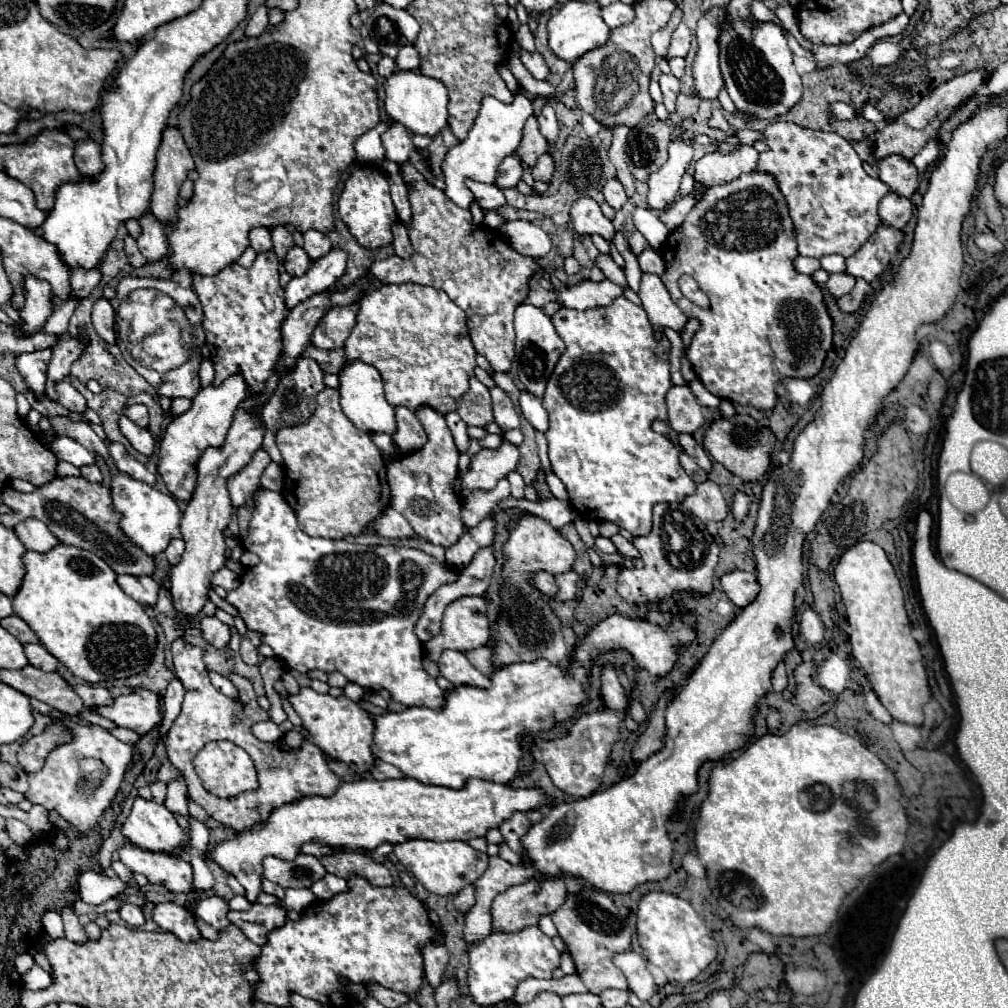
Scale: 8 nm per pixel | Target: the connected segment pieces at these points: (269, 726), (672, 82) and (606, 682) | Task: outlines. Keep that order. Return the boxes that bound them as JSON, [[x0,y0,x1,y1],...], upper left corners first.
[[252,720,282,742],[660,74,680,112],[602,668,628,712]]

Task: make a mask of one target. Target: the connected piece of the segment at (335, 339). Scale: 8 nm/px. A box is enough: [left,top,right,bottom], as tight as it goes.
[312,304,358,350]

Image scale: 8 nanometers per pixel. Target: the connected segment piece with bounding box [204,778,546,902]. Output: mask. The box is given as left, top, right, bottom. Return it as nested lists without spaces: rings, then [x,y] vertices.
[[[362,778],[354,782],[340,782],[336,792],[332,796],[306,796],[292,804],[284,804],[270,812],[270,816],[262,822],[256,822],[250,830],[236,832],[230,840],[224,840],[214,846],[212,852],[204,854],[204,858],[212,858],[220,868],[224,868],[230,876],[234,876],[244,888],[246,898],[250,902],[256,902],[256,896],[262,890],[262,860],[266,856],[274,856],[280,860],[293,861],[302,844],[316,842],[316,844],[328,844],[328,846],[342,846],[350,850],[374,850],[382,842],[396,844],[404,840],[434,840],[434,842],[446,842],[446,840],[470,840],[476,836],[484,836],[490,828],[498,828],[502,820],[508,820],[516,810],[528,812],[538,808],[540,802],[544,802],[546,796],[540,788],[534,790],[516,790],[506,784],[494,784],[486,780],[468,780],[462,790],[452,790],[444,786],[428,786],[412,778],[402,780],[374,780],[374,778]]]

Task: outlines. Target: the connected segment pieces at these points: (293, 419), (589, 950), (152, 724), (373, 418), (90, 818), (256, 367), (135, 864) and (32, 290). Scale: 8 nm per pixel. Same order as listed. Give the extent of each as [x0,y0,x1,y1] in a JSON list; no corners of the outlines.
[[262,358,324,468],[552,890,632,994],[96,688,164,734],[340,362,396,434],[26,720,132,832],[192,252,288,392],[118,844,192,892],[18,276,52,334]]

